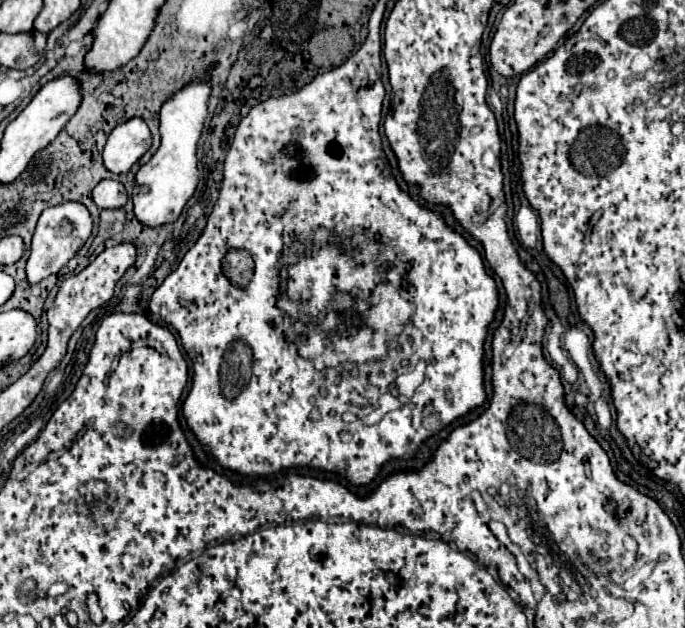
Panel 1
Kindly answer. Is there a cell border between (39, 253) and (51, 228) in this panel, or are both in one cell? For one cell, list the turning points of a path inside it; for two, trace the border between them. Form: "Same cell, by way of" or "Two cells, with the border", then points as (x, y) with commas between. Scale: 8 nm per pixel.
Same cell, by way of (42, 241)

